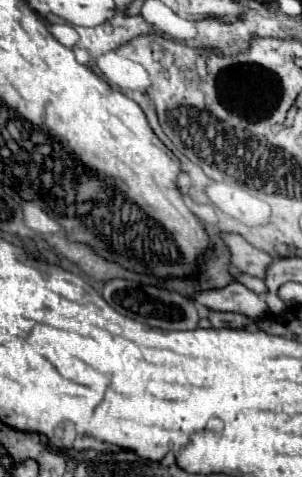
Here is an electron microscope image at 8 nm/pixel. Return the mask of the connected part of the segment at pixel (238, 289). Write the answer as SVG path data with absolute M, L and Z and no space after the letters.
M232 283L220 291L198 293L194 301L212 311L232 311L248 315L252 319L264 319L270 313L266 301L254 291L246 289L242 283Z

